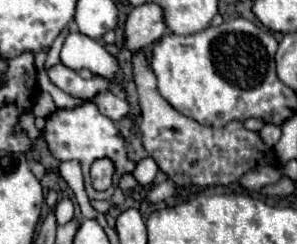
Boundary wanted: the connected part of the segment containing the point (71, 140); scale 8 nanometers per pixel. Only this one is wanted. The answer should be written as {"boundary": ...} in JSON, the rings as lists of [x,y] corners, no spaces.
{"boundary":[[[87,101],[87,103],[81,103],[73,109],[57,109],[53,115],[47,117],[47,125],[43,129],[43,137],[47,141],[47,147],[51,151],[51,155],[59,161],[67,161],[67,159],[77,159],[81,163],[81,169],[83,169],[83,177],[85,177],[85,191],[89,195],[89,199],[109,199],[113,195],[113,191],[117,189],[117,183],[107,189],[107,191],[95,191],[91,187],[91,181],[89,181],[89,167],[95,159],[99,157],[109,157],[115,167],[117,167],[117,177],[119,179],[121,175],[127,175],[135,169],[135,161],[131,161],[127,157],[127,149],[125,149],[125,141],[123,137],[119,135],[119,129],[117,125],[99,113],[97,105]]]}

